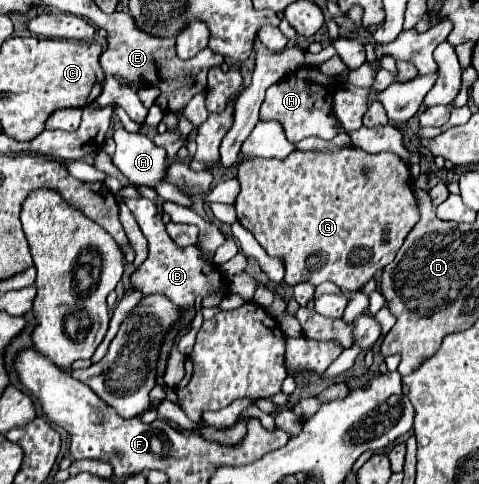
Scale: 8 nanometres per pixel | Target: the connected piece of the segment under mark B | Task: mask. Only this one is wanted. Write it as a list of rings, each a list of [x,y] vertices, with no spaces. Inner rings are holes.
[[[141,196],[141,198],[133,198],[133,200],[125,200],[125,204],[131,210],[131,214],[135,216],[135,220],[137,220],[143,236],[149,242],[149,256],[147,256],[147,260],[131,276],[133,288],[141,290],[143,296],[163,294],[173,304],[183,306],[185,310],[194,307],[197,297],[204,298],[207,294],[223,288],[223,276],[221,276],[221,272],[217,272],[213,266],[209,266],[205,260],[199,258],[197,246],[179,248],[169,238],[169,234],[165,232],[165,224],[161,222],[163,210],[159,210],[153,200],[147,200],[147,198]]]

